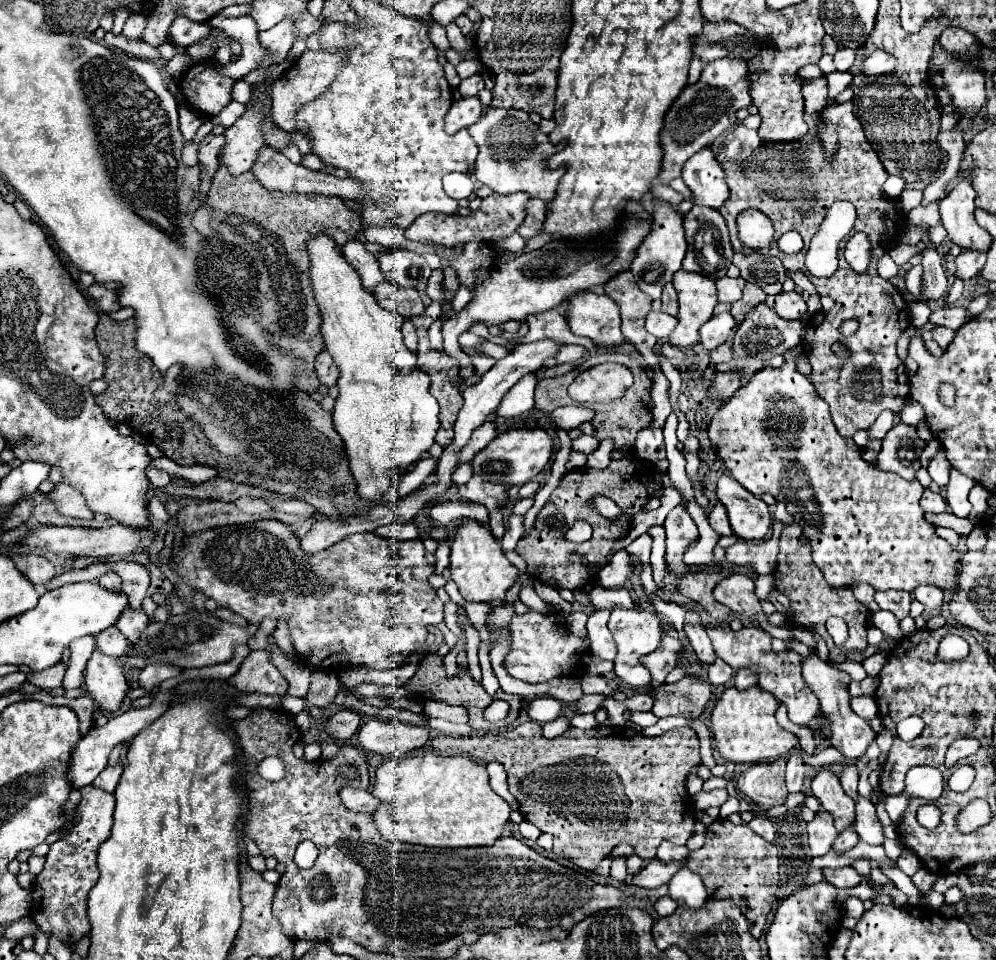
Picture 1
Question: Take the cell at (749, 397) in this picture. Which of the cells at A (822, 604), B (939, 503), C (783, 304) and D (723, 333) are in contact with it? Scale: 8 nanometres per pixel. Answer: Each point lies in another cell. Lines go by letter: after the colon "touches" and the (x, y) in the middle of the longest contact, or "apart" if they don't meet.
A: touches (824, 577)
B: touches (919, 501)
C: apart
D: apart

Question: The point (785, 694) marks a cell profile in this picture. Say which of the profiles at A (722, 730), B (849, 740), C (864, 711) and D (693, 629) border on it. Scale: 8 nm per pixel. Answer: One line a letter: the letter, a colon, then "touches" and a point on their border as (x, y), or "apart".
A: touches (768, 691)
B: touches (809, 686)
C: apart
D: touches (711, 642)

